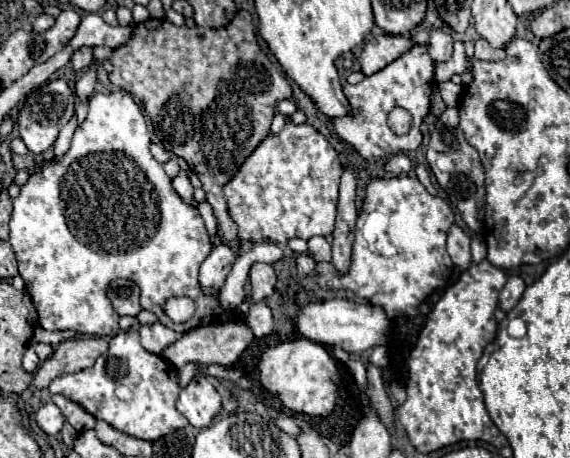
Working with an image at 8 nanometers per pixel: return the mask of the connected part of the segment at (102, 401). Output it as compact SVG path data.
M137 330L119 332L111 338L109 350L101 354L91 368L57 376L49 384L49 390L51 394L61 394L67 400L77 402L91 416L105 420L113 428L149 442L155 442L189 424L187 418L175 408L179 396L177 368L147 352L139 342Z

